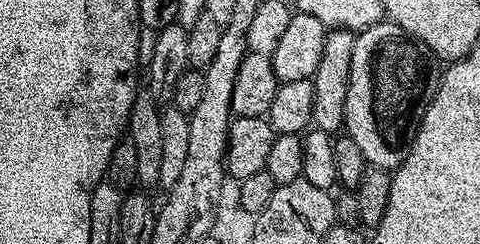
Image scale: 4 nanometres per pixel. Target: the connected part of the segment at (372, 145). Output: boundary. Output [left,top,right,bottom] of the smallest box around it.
[343,19,441,171]

